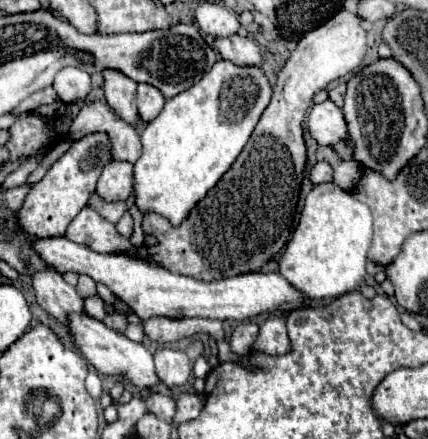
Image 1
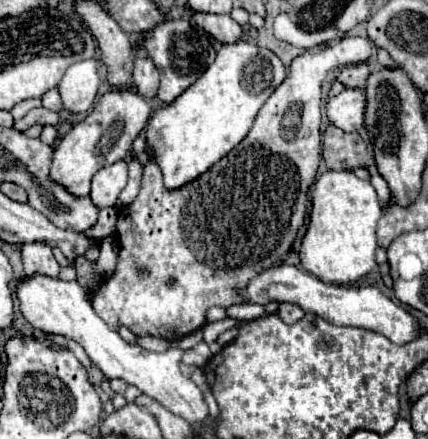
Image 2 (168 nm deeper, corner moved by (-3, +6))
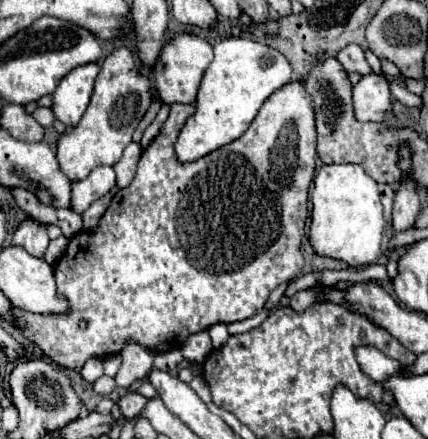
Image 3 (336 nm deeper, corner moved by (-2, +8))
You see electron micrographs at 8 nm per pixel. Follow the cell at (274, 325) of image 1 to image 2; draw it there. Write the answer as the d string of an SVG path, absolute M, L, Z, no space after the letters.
M280 304L278 316L280 316L280 320L284 324L294 324L304 316L304 310L300 306L296 306L296 304Z

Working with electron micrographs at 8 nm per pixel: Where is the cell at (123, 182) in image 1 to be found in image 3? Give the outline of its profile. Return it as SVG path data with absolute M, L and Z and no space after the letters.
M97 166L85 180L71 182L71 210L83 214L91 202L99 200L115 186L115 170L111 166Z

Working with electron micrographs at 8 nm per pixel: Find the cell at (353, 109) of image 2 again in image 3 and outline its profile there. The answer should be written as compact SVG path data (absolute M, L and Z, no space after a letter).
M383 74L363 76L361 82L353 88L353 104L357 120L383 122L387 112L391 112L393 108L389 80Z

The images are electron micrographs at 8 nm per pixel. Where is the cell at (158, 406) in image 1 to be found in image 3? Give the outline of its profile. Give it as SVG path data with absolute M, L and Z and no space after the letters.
M127 392L127 394L123 394L119 400L117 400L117 406L119 406L119 410L121 410L121 414L123 414L123 418L135 418L139 412L141 412L141 408L145 406L145 396L141 396L141 394L137 394L137 392Z

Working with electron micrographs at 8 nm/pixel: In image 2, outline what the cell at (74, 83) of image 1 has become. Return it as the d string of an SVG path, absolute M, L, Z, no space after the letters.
M82 60L70 66L60 82L60 96L64 108L72 114L88 112L94 104L96 92L100 86L98 78L98 62L96 60Z

